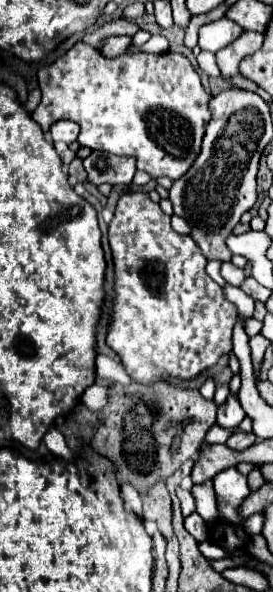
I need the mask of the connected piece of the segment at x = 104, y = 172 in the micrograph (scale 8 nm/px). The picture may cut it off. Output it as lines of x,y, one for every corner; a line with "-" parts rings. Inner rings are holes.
92,151
86,159
82,159
82,165
88,173
88,181
94,185
130,185
136,173
134,157
118,157
102,151

